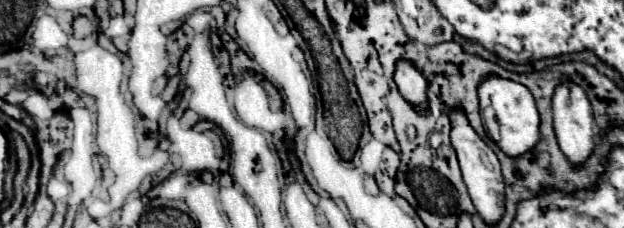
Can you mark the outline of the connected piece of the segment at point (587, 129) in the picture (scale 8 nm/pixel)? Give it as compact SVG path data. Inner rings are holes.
M562 82L554 88L554 96L552 96L552 110L554 110L554 130L556 130L556 138L560 144L560 150L566 154L566 158L574 164L584 162L592 148L594 148L594 118L592 118L592 108L590 102L586 98L586 92L576 86L574 82Z

